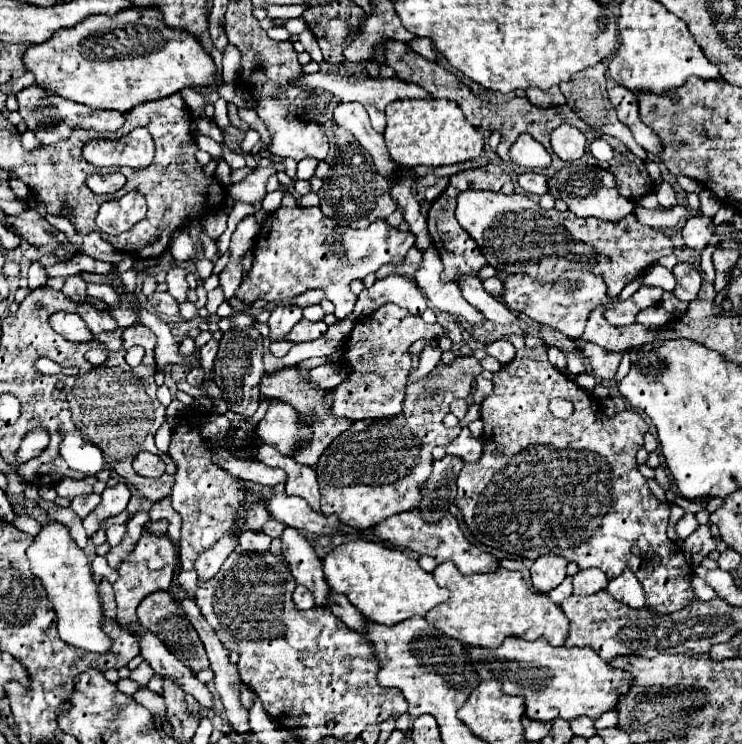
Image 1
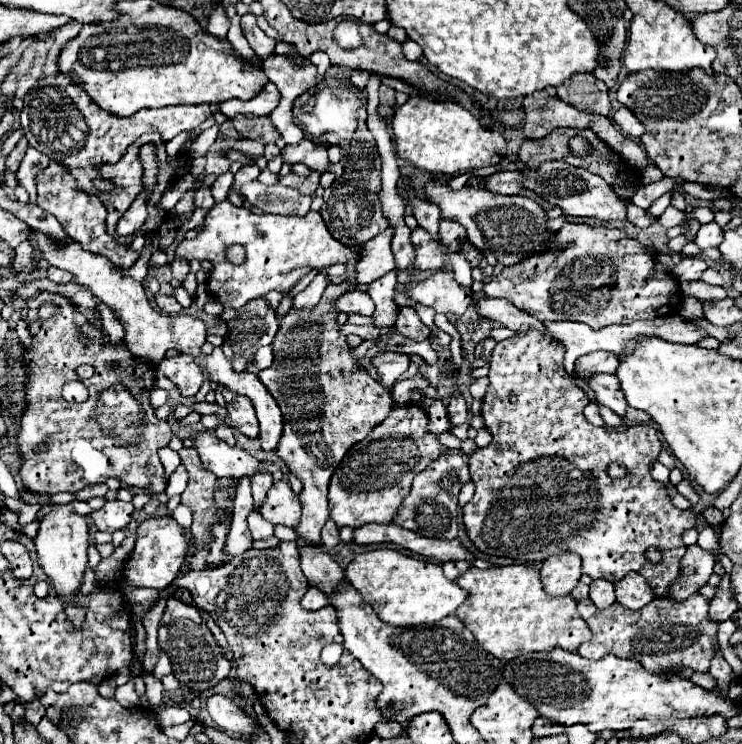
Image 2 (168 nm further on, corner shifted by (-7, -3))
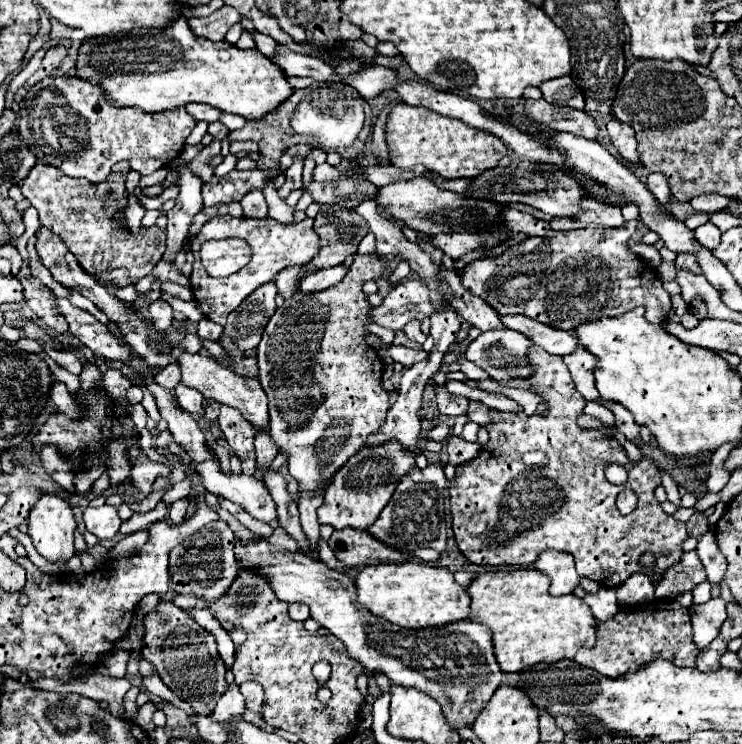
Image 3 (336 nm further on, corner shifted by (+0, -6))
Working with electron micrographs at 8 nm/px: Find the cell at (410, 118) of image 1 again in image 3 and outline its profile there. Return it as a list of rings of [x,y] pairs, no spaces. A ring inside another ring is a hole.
[[[398,102],[388,114],[386,144],[390,150],[390,162],[396,168],[410,170],[416,164],[438,172],[442,178],[476,178],[484,170],[490,170],[506,156],[506,146],[490,132],[468,128],[462,120],[444,118],[438,112],[420,106],[408,106]]]

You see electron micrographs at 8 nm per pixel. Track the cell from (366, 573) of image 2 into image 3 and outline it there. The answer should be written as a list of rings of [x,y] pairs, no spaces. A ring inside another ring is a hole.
[[[404,562],[404,564],[372,564],[364,566],[356,576],[358,604],[368,608],[374,616],[384,618],[402,628],[426,628],[464,620],[470,608],[470,596],[454,582],[452,572],[446,568]]]

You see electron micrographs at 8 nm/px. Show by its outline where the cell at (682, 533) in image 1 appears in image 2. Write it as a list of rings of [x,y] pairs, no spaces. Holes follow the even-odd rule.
[[[705,527],[705,529],[699,533],[697,545],[699,545],[701,549],[709,551],[709,553],[715,557],[715,561],[719,561],[719,555],[721,555],[721,543],[719,543],[719,533],[717,533],[715,529]]]

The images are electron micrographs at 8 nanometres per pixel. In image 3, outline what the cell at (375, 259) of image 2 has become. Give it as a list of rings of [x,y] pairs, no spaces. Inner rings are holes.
[[[356,254],[354,256],[354,264],[352,268],[348,270],[348,274],[332,288],[324,290],[324,292],[314,292],[314,294],[304,294],[304,292],[296,292],[296,296],[292,296],[292,300],[286,300],[284,306],[276,308],[274,316],[270,318],[270,322],[266,324],[264,328],[264,338],[260,340],[260,346],[258,346],[258,368],[260,368],[260,374],[258,374],[258,380],[262,384],[262,390],[266,392],[268,396],[268,404],[270,404],[270,438],[272,442],[278,446],[278,452],[284,454],[288,458],[288,474],[298,482],[298,498],[302,494],[318,494],[328,482],[330,478],[334,476],[334,472],[356,452],[360,450],[366,440],[370,438],[370,434],[374,434],[376,430],[380,430],[384,426],[384,420],[386,420],[386,412],[390,408],[390,402],[388,402],[388,394],[386,390],[382,388],[382,370],[384,370],[384,364],[380,362],[376,350],[372,350],[366,342],[364,342],[364,336],[368,334],[364,330],[364,324],[368,324],[368,308],[370,304],[366,302],[366,294],[362,292],[362,286],[368,282],[368,280],[374,280],[374,278],[380,278],[388,272],[388,262],[384,260],[384,256],[380,254]],[[334,422],[346,422],[346,434],[344,436],[338,436],[334,434]]]

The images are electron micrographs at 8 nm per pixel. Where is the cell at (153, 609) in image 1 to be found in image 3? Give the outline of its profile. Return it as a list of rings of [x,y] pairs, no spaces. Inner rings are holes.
[[[162,600],[144,616],[144,628],[144,658],[156,666],[158,676],[172,692],[188,700],[194,712],[210,714],[220,694],[228,688],[224,678],[226,666],[216,650],[214,636],[200,628],[200,624],[196,624],[186,610],[174,606],[170,600]]]

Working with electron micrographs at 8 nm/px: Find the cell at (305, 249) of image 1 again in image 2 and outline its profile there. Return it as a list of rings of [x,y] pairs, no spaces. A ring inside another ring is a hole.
[[[229,201],[215,203],[211,211],[205,217],[205,229],[191,241],[181,241],[175,255],[181,255],[185,259],[207,259],[213,263],[213,269],[207,279],[207,293],[217,299],[223,307],[233,307],[239,309],[251,299],[263,297],[269,291],[281,291],[287,293],[301,277],[305,277],[309,271],[321,269],[327,271],[335,263],[343,263],[347,267],[347,279],[353,279],[355,275],[355,265],[357,265],[357,249],[341,245],[337,239],[331,237],[327,231],[321,213],[309,211],[305,217],[281,217],[281,215],[253,215],[245,207],[235,207]],[[227,245],[243,245],[247,251],[247,259],[243,265],[231,265],[225,259],[225,247]]]

